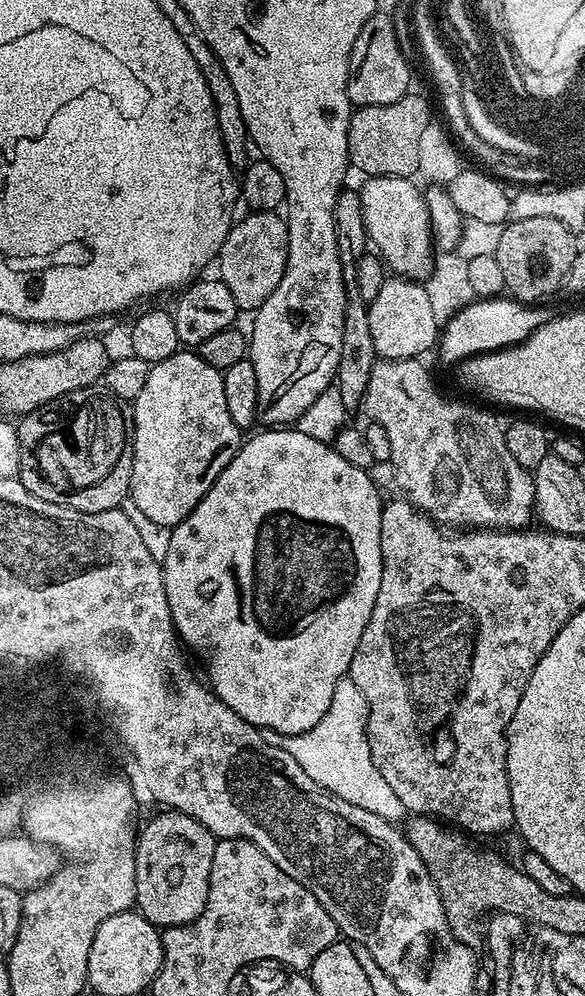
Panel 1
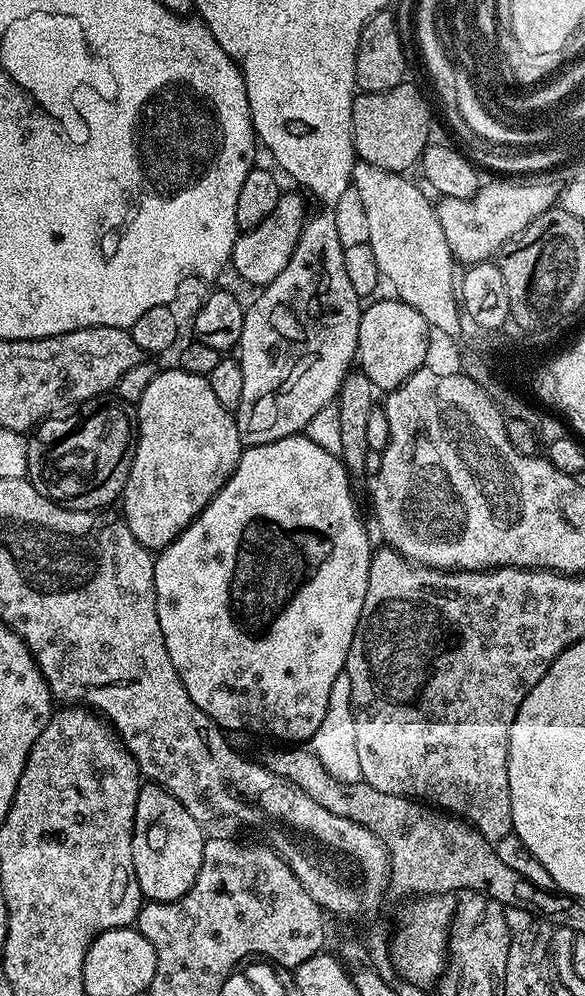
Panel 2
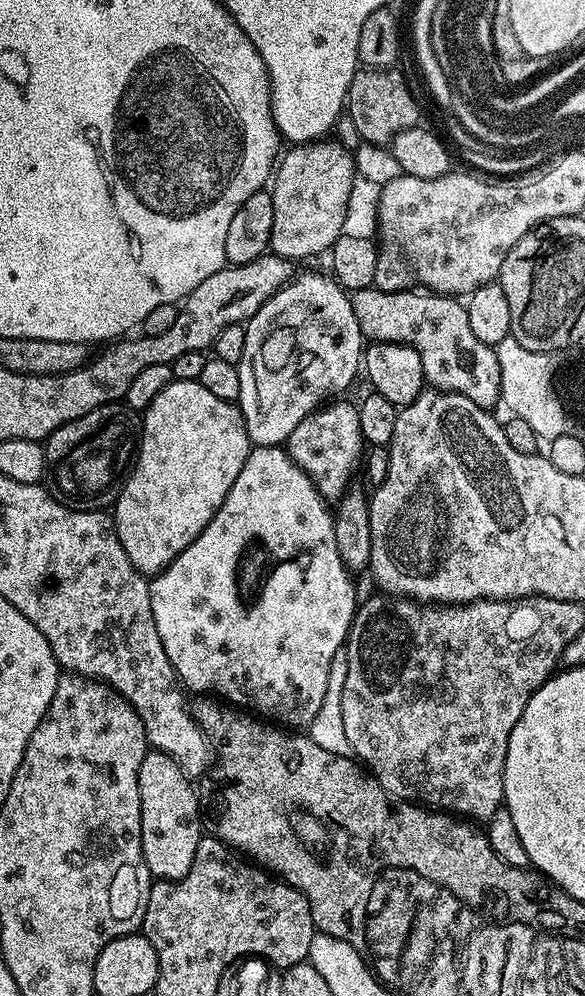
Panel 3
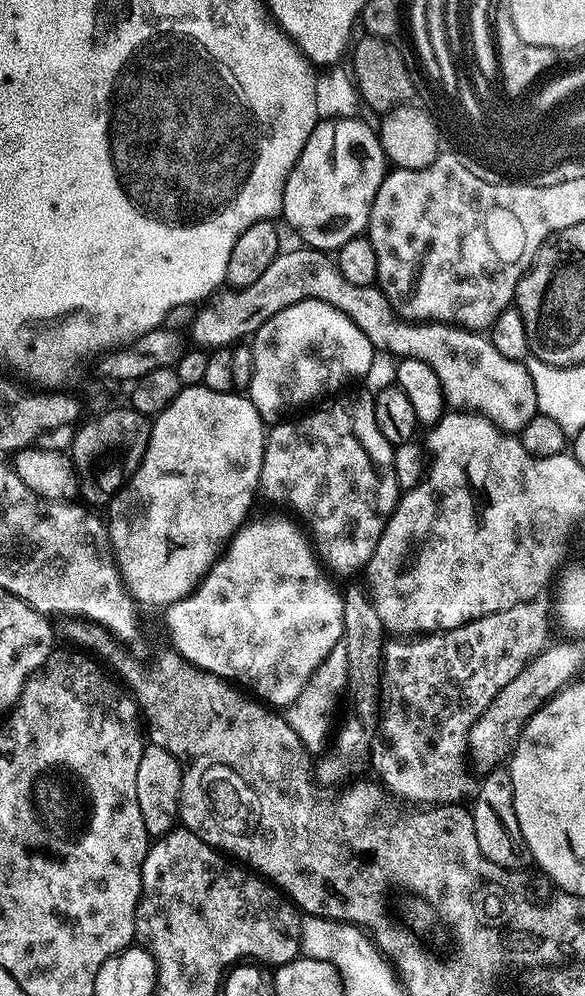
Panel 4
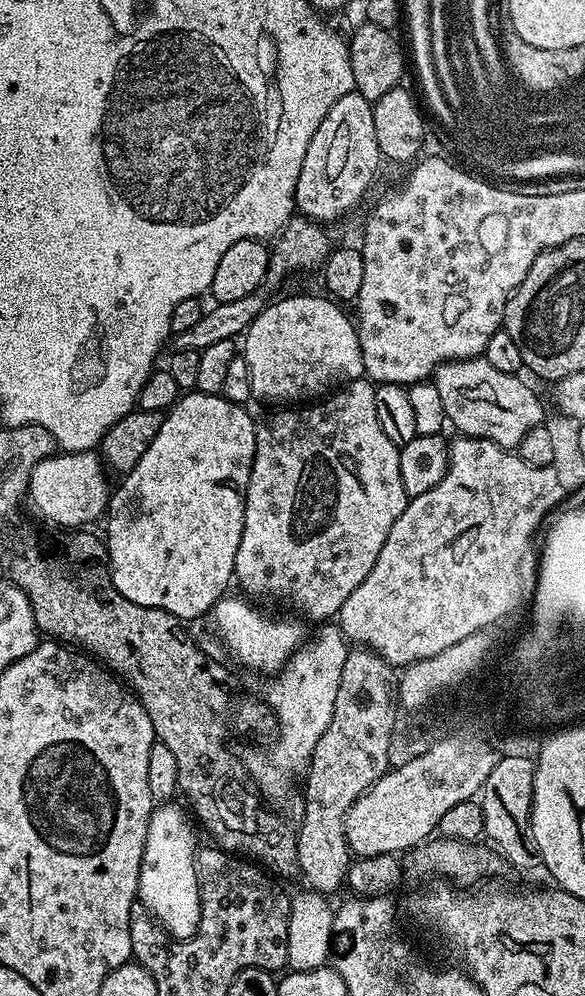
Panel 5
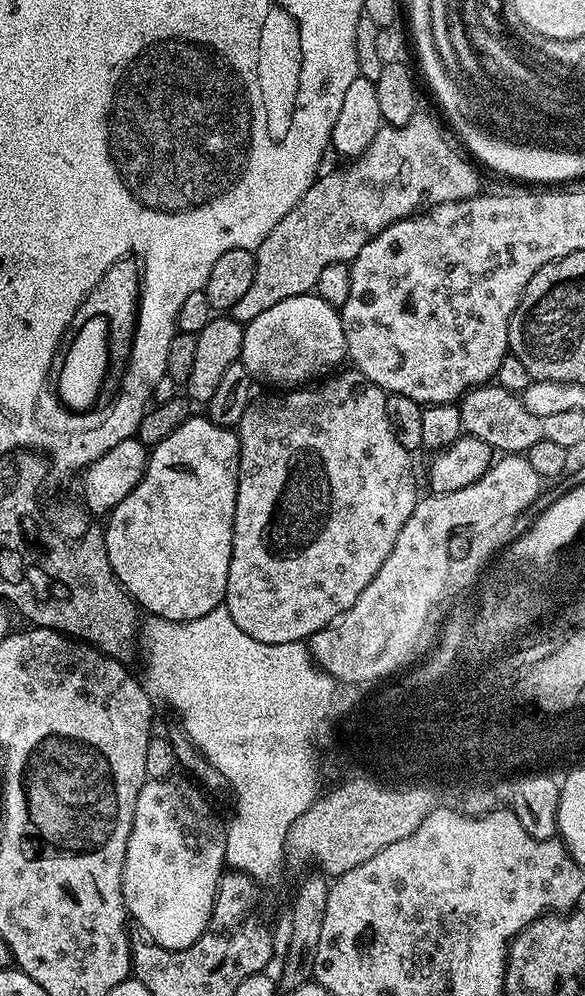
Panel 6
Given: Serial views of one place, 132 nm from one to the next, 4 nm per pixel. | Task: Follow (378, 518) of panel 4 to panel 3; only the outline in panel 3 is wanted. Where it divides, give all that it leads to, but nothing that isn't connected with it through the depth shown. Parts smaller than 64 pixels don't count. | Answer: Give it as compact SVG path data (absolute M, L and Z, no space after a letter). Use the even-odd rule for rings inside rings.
M344 398L325 403L294 426L294 434L290 434L286 442L286 451L288 457L316 483L316 489L325 500L339 501L353 483L352 475L359 464L361 467L366 452L359 407L355 403L347 404Z

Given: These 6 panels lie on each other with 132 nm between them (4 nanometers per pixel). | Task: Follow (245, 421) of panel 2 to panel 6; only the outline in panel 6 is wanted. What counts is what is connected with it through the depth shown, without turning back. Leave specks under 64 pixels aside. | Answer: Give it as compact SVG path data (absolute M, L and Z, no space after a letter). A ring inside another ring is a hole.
M309 294L286 298L286 302L270 306L270 310L258 314L258 318L244 325L239 363L244 365L253 381L273 384L273 389L276 390L295 390L309 382L319 381L333 370L339 369L343 365L340 363L345 363L347 355L346 334L342 330L339 311L321 296Z

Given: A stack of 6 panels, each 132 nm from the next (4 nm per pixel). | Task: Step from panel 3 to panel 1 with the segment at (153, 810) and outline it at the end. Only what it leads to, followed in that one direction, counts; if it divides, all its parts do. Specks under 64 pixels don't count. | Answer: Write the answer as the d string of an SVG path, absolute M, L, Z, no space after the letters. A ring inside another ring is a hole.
M160 810L160 813L136 837L136 903L141 916L161 929L192 924L202 914L210 886L210 870L214 862L217 837L194 818L175 810Z

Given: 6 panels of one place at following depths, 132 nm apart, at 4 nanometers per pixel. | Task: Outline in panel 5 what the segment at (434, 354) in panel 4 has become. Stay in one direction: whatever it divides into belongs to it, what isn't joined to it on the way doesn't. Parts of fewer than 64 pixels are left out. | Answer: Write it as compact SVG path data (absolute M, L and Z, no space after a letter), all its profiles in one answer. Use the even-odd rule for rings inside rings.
M483 358L451 360L439 364L434 373L434 383L442 398L442 410L447 423L452 424L461 436L489 440L499 448L516 450L527 432L545 423L544 408L536 392L521 377L502 370L494 370Z

